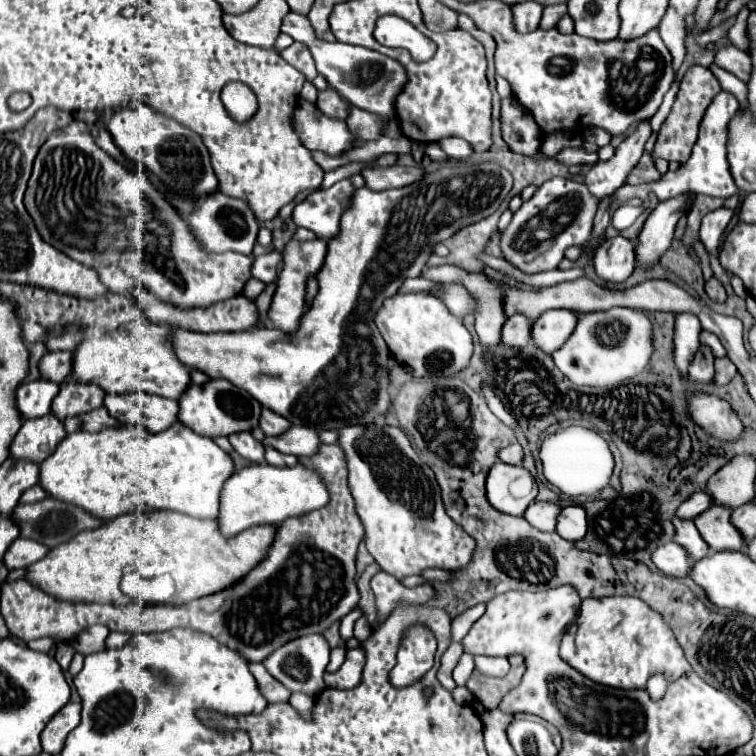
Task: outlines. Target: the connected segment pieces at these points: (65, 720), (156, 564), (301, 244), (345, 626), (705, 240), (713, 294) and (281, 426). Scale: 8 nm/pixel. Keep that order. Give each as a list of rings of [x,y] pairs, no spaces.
[[[68,703],[66,709],[62,709],[62,713],[56,713],[50,719],[50,725],[46,725],[46,729],[42,731],[42,749],[46,753],[58,755],[62,751],[68,733],[80,723],[80,711],[80,703]]]
[[[134,511],[106,521],[94,531],[82,531],[72,541],[50,549],[44,559],[28,569],[26,579],[66,601],[140,603],[120,591],[120,579],[136,571],[144,579],[174,579],[176,593],[182,601],[176,595],[174,599],[180,605],[214,595],[242,581],[246,573],[266,559],[274,535],[274,525],[258,525],[234,537],[224,537],[216,519],[194,519],[176,511]]]
[[[291,239],[283,250],[283,268],[278,273],[276,281],[276,293],[272,299],[272,305],[268,309],[268,319],[274,323],[276,329],[294,333],[298,329],[298,321],[304,313],[304,297],[306,297],[306,281],[310,275],[316,275],[322,267],[322,261],[326,257],[326,241],[314,239],[314,241],[297,241]]]
[[[356,607],[354,611],[350,611],[350,613],[342,619],[342,625],[340,625],[340,635],[342,635],[342,639],[350,639],[350,637],[352,637],[352,629],[354,629],[354,623],[356,623],[358,617],[362,617],[362,609],[360,609],[360,607]]]
[[[716,209],[716,211],[710,211],[704,219],[702,219],[702,227],[700,227],[700,241],[704,245],[704,249],[708,253],[720,249],[720,243],[722,243],[722,235],[732,219],[734,211],[730,209]]]
[[[712,277],[712,279],[706,283],[706,293],[708,293],[708,297],[710,297],[712,301],[716,301],[716,303],[724,303],[724,301],[726,301],[726,291],[724,291],[722,283],[720,283],[716,277]]]
[[[264,409],[264,411],[262,411],[260,427],[262,427],[262,431],[266,433],[266,437],[276,437],[276,435],[282,435],[284,431],[288,431],[290,423],[288,423],[288,419],[284,419],[282,415],[276,415],[274,411]]]

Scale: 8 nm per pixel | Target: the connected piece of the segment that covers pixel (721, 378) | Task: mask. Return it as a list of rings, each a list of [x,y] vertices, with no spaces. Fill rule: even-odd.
[[[728,357],[716,359],[716,361],[714,361],[714,369],[716,369],[716,375],[714,375],[716,385],[726,385],[726,383],[730,383],[732,377],[738,373],[736,365],[734,365]]]

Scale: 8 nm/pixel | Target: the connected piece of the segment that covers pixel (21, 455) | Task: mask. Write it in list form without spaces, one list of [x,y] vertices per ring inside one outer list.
[[[48,413],[46,417],[24,421],[22,429],[10,445],[10,457],[42,463],[48,455],[54,453],[54,449],[64,437],[64,425],[62,421],[52,417],[52,413]]]

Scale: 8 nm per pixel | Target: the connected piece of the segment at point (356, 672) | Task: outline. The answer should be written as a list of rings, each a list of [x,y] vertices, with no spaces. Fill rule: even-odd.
[[[348,649],[344,665],[336,673],[325,673],[325,684],[340,690],[352,689],[361,681],[362,667],[364,667],[364,651]]]

